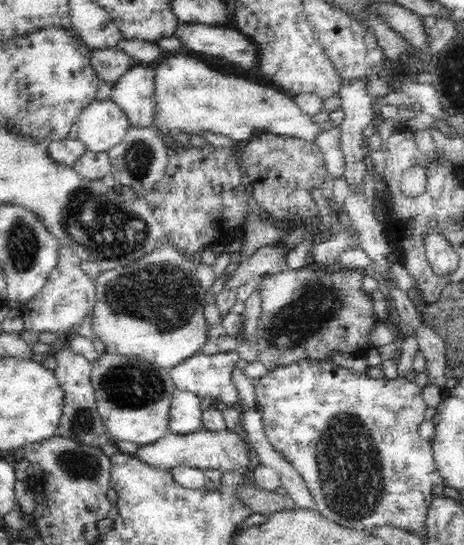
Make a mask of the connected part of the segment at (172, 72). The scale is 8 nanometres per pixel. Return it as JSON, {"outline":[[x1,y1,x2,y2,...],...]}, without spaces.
{"outline":[[176,53,170,58,165,58,155,68,156,101,158,112,154,128,159,134,164,134,165,139,170,139,170,134,184,132,185,134,202,134,212,132,229,136,235,142,238,140,250,140,253,136,262,133,272,133,280,136,289,136,308,142,316,143,323,130,312,116,304,113,294,100,295,95,288,93,276,86,263,86,254,84,246,78,238,78,232,74,221,74,204,64,202,60,194,56,184,56]]}

